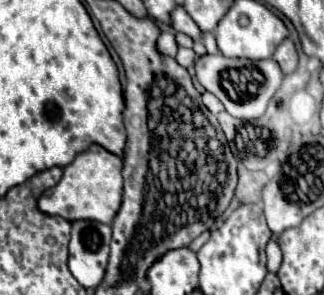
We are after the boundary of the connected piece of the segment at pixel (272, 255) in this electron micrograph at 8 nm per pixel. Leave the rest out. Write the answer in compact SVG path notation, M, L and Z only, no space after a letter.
M271 239L269 245L267 245L267 269L269 269L271 273L277 273L279 265L281 265L281 249L279 249L277 241Z

